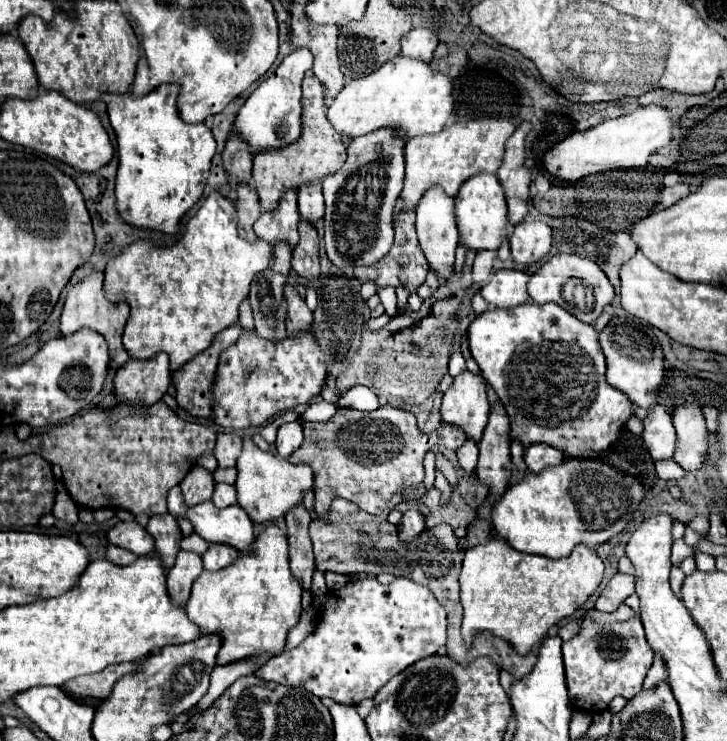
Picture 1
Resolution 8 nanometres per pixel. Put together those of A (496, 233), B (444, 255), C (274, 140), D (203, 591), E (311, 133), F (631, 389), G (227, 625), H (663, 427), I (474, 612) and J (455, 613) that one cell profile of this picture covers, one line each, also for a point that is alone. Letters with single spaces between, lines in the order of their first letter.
A
B
C
D G
E
F
H
I
J

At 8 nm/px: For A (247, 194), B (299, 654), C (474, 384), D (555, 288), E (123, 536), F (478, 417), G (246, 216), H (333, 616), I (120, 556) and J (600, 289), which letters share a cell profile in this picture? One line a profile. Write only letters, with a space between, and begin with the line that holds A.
A G
B H
C F
D J
E
I

